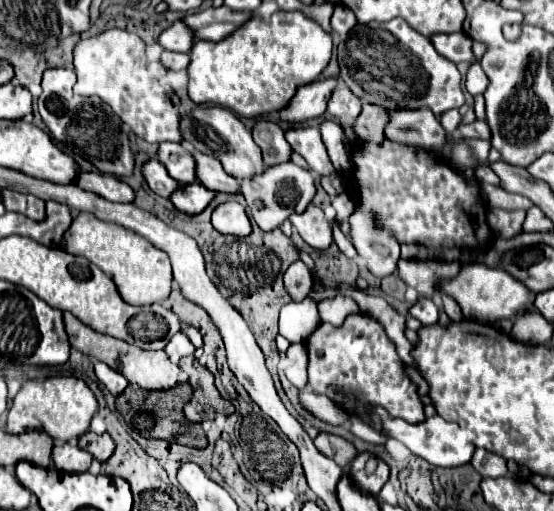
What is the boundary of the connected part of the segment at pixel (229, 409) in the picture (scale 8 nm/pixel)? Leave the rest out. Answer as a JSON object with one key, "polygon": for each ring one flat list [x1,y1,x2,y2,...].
{"polygon":[[194,357,182,359,180,367,188,373,188,381,194,389,192,399,184,407,184,415,188,421,206,421,214,419,216,415,230,415,234,413,234,405,220,397,212,373,202,367]]}

